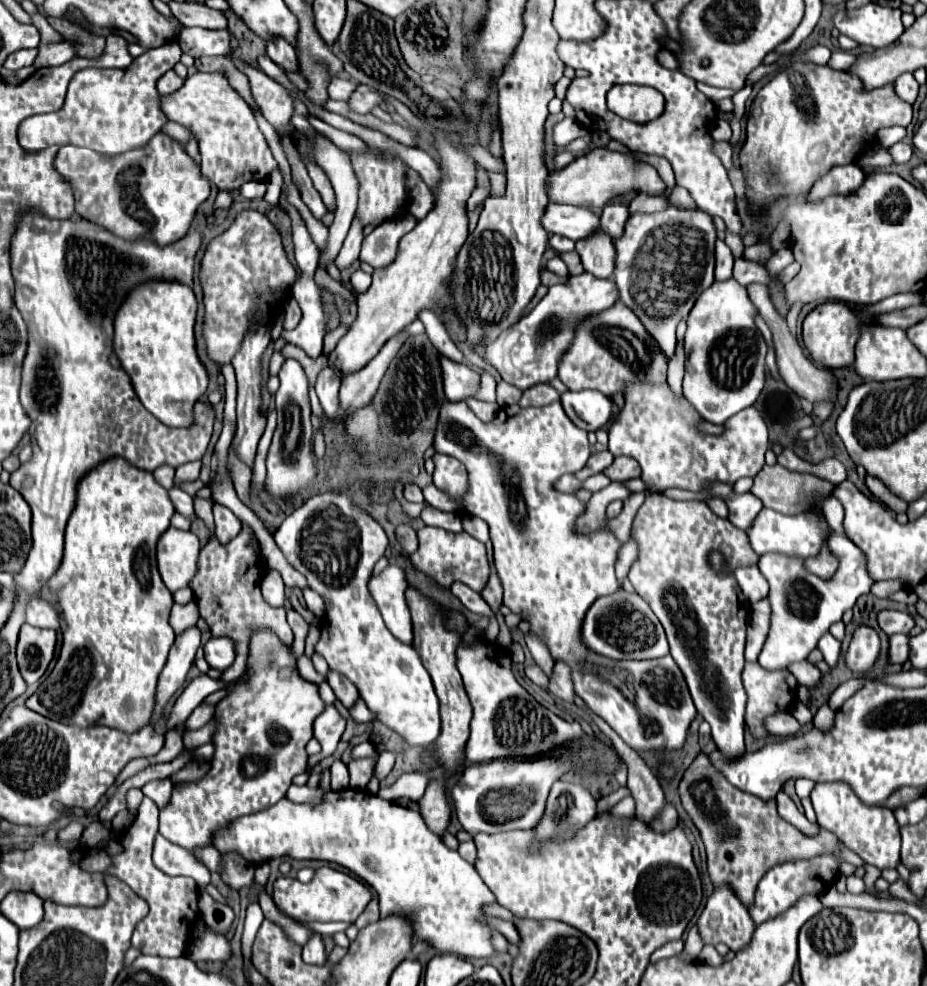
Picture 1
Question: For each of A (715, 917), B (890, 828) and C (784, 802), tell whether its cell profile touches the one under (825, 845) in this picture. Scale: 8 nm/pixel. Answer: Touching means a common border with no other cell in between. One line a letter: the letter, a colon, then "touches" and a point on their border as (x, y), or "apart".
A: touches (734, 892)
B: touches (841, 844)
C: touches (796, 826)

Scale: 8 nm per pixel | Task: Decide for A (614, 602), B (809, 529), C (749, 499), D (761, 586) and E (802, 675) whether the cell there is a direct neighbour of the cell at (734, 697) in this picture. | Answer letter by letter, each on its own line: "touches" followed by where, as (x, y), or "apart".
A: touches (656, 618)
B: touches (750, 545)
C: touches (736, 526)
D: touches (740, 589)
E: apart

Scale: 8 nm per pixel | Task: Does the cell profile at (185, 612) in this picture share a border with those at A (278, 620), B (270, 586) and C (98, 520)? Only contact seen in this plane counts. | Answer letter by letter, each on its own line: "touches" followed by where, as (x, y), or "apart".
A: touches (197, 607)
B: apart
C: touches (169, 622)

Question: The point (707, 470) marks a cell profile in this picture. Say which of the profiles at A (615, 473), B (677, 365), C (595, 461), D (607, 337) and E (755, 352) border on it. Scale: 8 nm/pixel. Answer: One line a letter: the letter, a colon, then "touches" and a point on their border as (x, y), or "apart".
A: touches (634, 460)
B: touches (672, 391)
C: touches (611, 453)
D: touches (643, 383)
E: touches (693, 407)

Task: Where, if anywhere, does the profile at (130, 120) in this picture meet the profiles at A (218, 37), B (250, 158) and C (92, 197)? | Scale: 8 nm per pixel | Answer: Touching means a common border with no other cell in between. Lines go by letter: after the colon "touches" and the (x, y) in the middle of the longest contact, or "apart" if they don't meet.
A: touches (179, 45)
B: touches (163, 110)
C: touches (110, 154)

